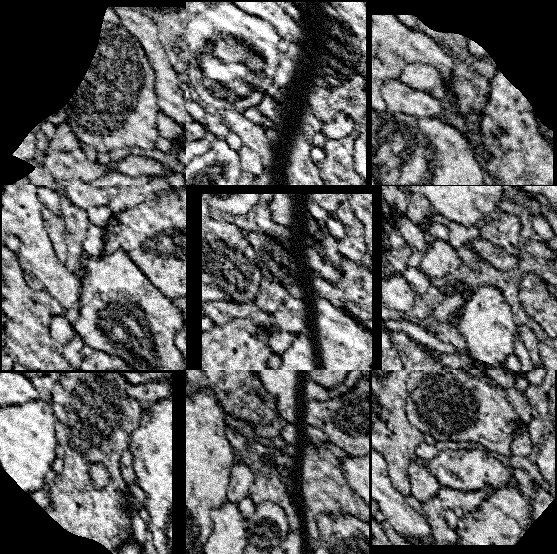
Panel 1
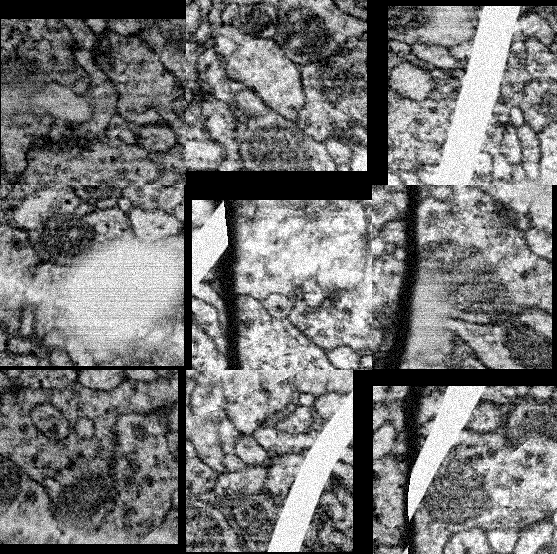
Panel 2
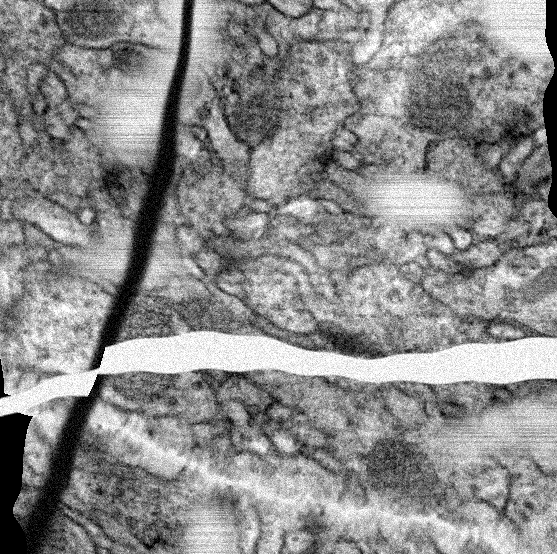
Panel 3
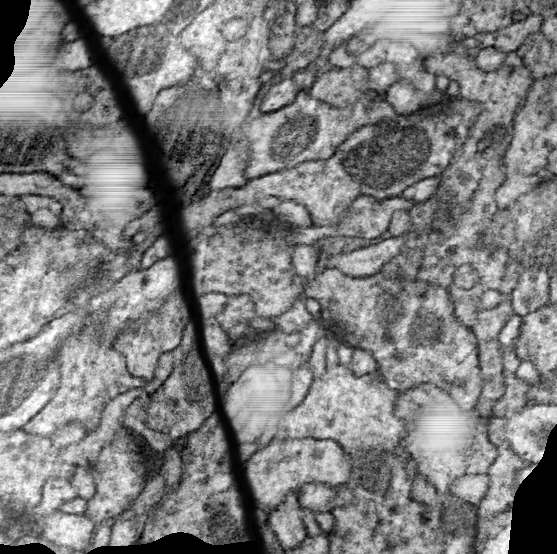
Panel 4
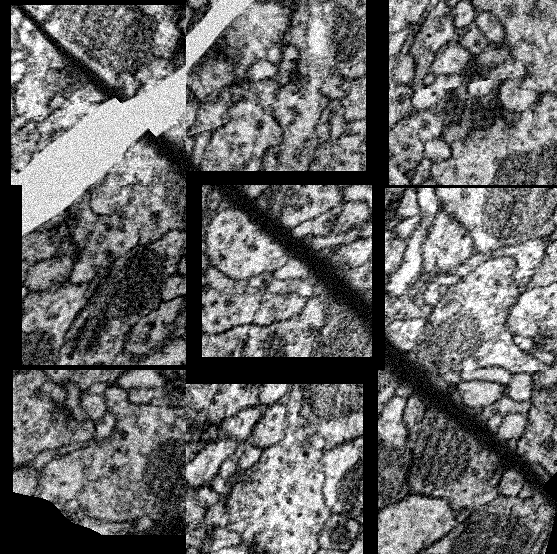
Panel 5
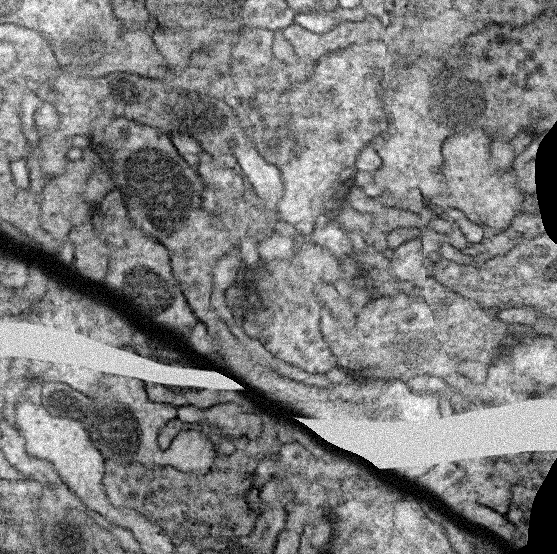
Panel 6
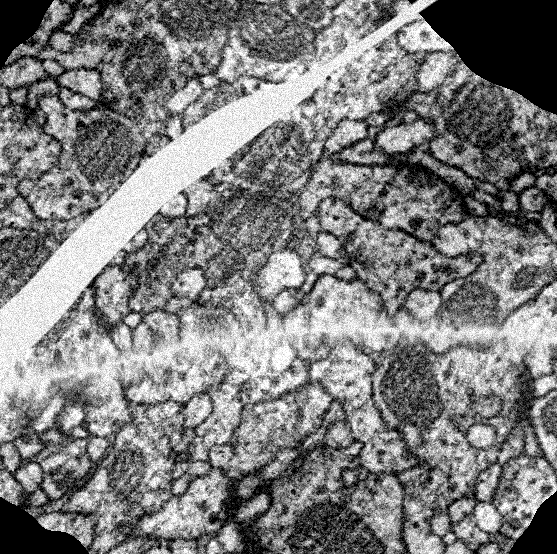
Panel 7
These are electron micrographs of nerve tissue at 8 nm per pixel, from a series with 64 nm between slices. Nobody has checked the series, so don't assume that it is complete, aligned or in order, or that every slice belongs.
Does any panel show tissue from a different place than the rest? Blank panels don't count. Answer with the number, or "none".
1

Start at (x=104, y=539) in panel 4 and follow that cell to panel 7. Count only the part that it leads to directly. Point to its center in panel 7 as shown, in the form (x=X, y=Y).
(x=28, y=476)

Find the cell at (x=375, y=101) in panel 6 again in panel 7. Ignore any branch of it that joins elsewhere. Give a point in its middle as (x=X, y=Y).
(x=346, y=374)

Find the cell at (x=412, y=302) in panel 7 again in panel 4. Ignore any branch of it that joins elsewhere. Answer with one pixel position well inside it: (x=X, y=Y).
(x=423, y=190)

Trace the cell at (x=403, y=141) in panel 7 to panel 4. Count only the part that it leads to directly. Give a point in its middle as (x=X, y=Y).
(x=366, y=9)

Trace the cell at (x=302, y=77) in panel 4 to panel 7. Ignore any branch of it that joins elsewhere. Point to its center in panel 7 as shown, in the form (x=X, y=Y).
(x=364, y=152)

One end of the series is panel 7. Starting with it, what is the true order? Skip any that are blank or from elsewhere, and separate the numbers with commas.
7, 5, 2, 3, 6, 4

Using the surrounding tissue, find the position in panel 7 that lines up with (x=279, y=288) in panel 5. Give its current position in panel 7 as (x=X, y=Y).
(x=334, y=250)

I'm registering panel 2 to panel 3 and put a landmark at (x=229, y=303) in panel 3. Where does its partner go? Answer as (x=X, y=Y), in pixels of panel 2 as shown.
(x=273, y=501)

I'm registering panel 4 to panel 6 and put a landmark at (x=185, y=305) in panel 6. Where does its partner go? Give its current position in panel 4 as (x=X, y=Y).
(x=268, y=170)

